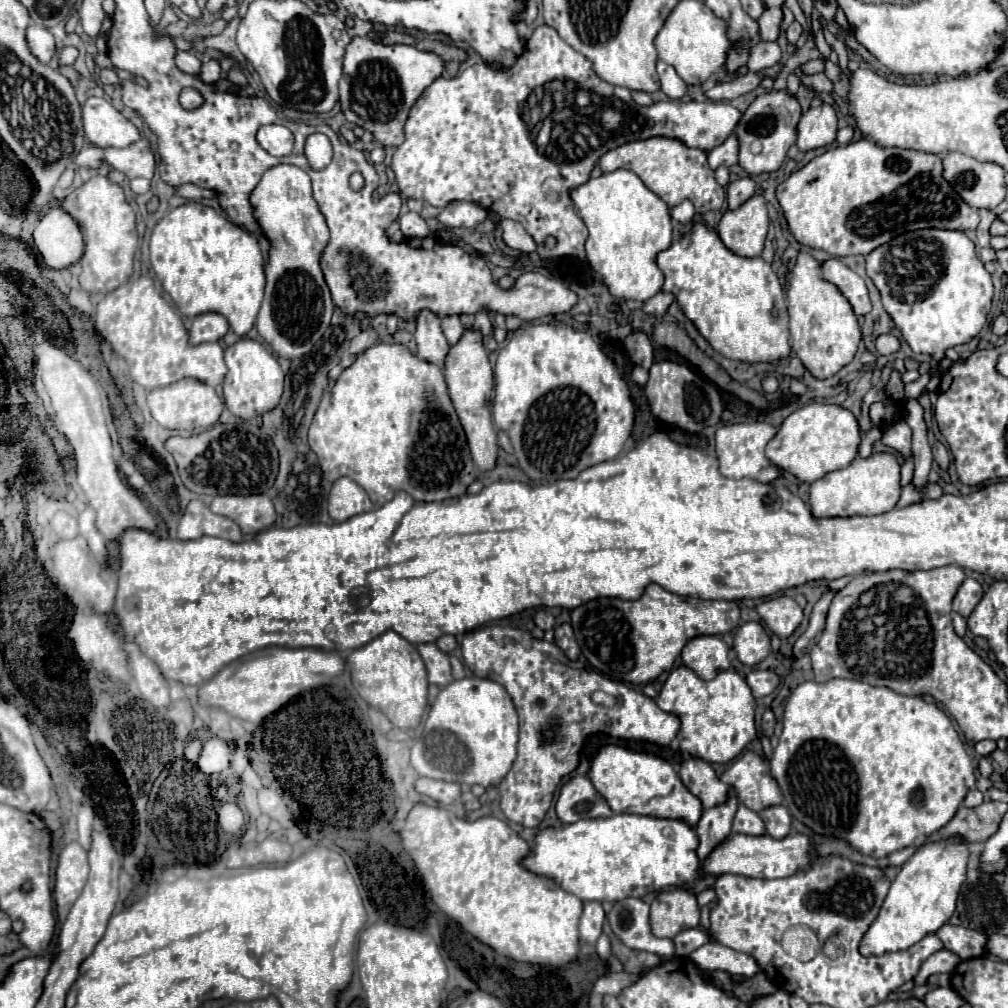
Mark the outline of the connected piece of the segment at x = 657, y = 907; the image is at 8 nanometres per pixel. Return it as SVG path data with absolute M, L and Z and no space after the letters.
M664 890L650 906L650 924L658 938L674 938L682 930L696 928L698 922L700 908L696 896L686 890Z

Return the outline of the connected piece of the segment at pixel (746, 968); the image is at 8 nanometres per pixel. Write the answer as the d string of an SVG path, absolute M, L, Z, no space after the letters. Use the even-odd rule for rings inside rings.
M710 942L704 944L702 948L694 950L690 954L690 958L706 972L714 972L714 970L722 970L728 974L742 974L742 976L754 976L760 972L756 960L748 954L736 952L732 948L726 948L718 942Z

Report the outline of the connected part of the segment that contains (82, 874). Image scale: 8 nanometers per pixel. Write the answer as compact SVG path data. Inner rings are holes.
M70 842L62 848L56 868L54 900L58 918L64 922L74 900L80 896L86 884L86 850L78 842Z

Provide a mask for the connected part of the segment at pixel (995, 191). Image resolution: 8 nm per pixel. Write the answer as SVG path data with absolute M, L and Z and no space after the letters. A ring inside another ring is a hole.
M948 152L944 158L944 178L972 208L996 208L1004 196L1004 168L978 162L960 152Z

